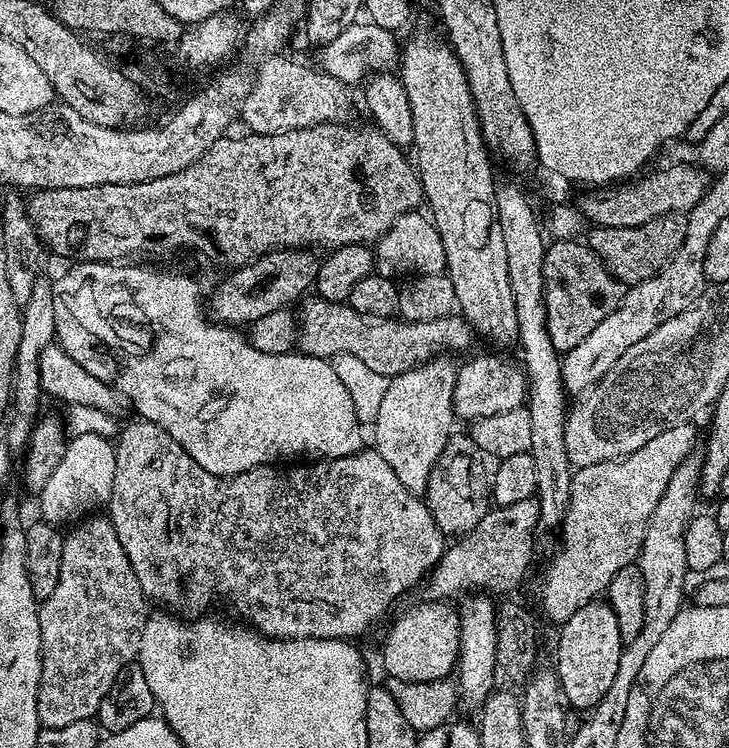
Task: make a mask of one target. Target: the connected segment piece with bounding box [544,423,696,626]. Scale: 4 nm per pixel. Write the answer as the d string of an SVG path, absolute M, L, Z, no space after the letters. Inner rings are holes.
M691 423L679 424L658 434L658 438L650 438L650 442L646 442L642 450L634 450L634 454L573 471L569 507L562 523L564 537L560 540L560 553L549 562L544 572L544 612L553 620L553 625L565 624L574 610L597 599L622 566L637 563L650 514L654 514L654 506L662 502L666 482L670 482L674 470L678 470L678 466L693 451L692 439L696 432L692 427Z

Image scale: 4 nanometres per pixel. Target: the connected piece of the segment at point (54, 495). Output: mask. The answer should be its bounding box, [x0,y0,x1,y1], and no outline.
[38,432,116,526]

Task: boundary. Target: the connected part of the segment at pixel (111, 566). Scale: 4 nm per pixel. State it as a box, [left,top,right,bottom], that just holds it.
[38,514,146,728]

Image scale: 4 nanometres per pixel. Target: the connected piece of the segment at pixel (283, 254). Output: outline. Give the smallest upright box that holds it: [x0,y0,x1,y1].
[207,248,317,324]

